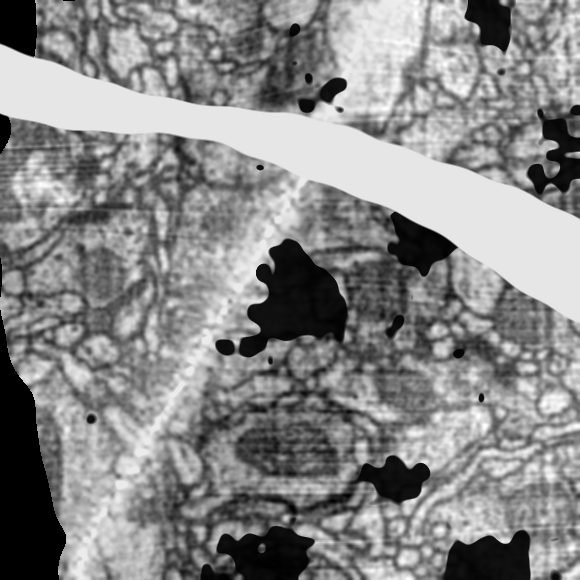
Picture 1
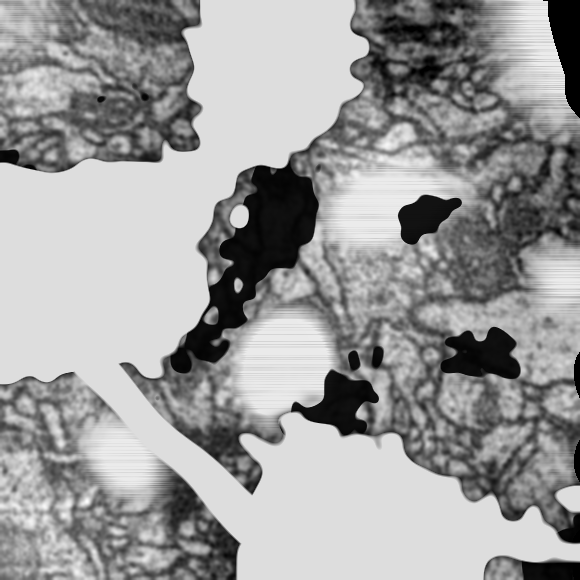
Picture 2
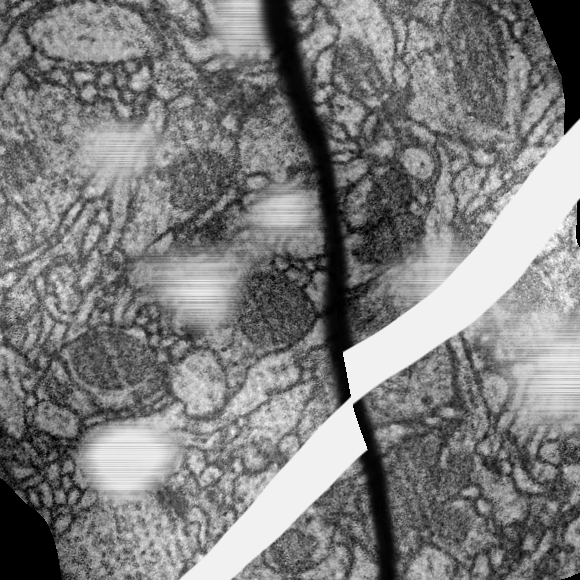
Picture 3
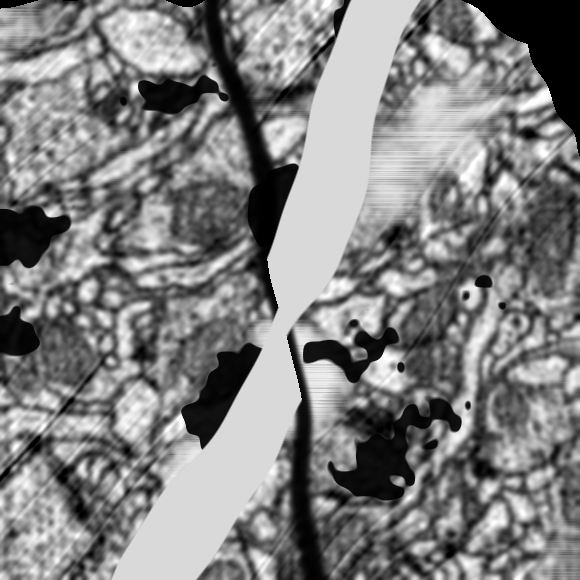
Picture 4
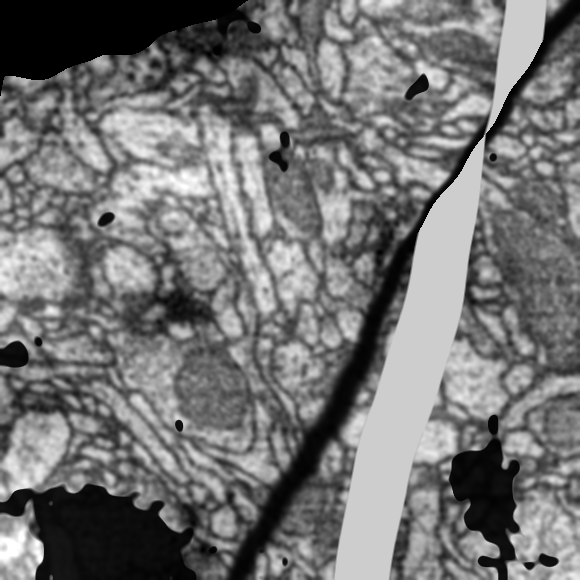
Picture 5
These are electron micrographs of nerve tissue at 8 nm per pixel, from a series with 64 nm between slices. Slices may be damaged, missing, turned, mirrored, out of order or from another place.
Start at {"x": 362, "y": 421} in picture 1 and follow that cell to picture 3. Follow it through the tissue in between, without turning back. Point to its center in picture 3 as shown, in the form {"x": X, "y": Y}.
{"x": 255, "y": 182}

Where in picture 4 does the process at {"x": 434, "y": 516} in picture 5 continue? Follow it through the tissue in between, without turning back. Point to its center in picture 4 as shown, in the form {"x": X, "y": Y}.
{"x": 63, "y": 426}

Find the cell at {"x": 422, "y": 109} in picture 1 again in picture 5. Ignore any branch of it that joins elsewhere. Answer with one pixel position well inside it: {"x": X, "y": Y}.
{"x": 521, "y": 378}

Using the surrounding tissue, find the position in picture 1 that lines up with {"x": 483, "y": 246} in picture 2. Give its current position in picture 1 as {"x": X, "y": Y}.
{"x": 280, "y": 72}

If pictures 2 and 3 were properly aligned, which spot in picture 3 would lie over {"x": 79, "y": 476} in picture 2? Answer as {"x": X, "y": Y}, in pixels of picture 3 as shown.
{"x": 118, "y": 189}

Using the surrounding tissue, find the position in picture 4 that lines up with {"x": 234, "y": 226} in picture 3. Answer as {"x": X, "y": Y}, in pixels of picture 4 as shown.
{"x": 230, "y": 272}

